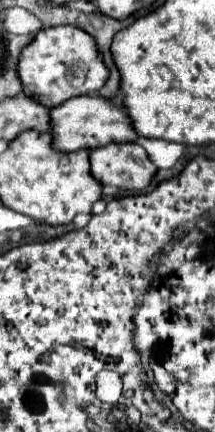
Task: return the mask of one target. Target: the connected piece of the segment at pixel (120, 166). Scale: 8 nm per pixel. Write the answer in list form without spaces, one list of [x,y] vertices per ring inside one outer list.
[[[111,143],[93,149],[89,159],[91,173],[101,185],[111,185],[123,191],[145,189],[157,173],[157,167],[149,161],[147,151],[139,143]]]

